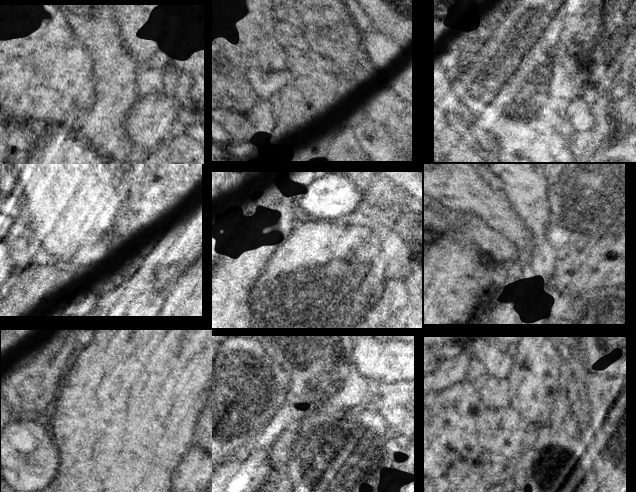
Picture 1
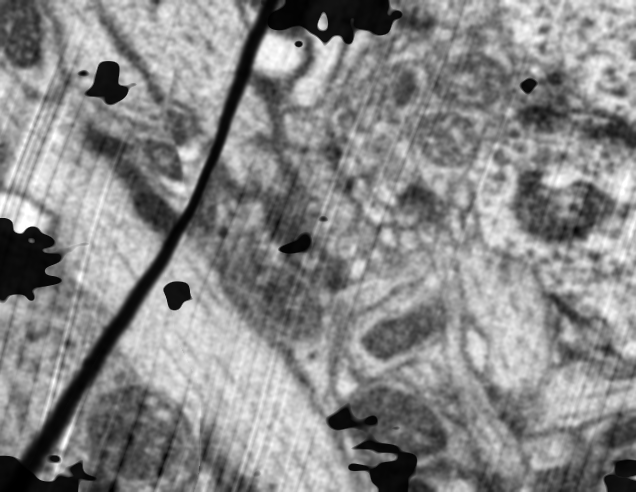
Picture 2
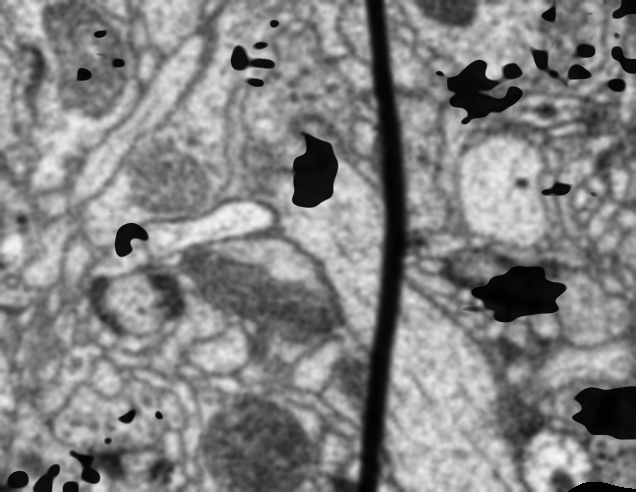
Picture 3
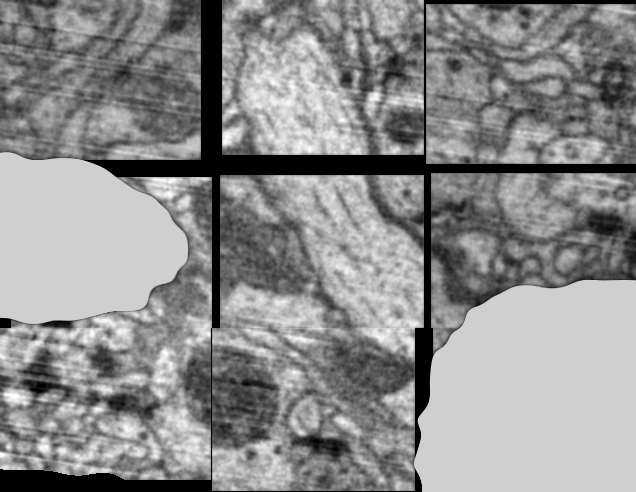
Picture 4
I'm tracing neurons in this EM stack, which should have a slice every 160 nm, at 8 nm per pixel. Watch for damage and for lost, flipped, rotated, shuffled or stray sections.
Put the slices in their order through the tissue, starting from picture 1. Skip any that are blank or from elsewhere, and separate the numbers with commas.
1, 3, 4, 2

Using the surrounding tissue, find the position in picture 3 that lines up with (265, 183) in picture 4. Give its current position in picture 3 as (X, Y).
(264, 235)

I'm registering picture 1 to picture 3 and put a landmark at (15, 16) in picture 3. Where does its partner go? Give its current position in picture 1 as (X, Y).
(589, 1)

